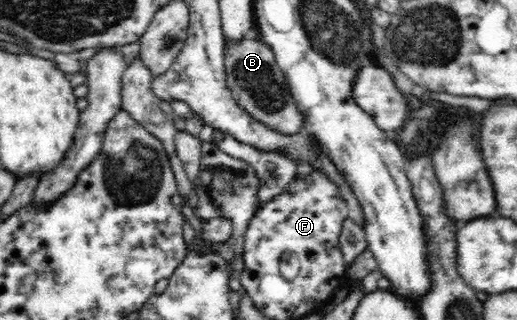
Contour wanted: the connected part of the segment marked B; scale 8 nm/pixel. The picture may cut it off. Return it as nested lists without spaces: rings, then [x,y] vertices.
[[[252,35],[239,42],[227,42],[224,50],[226,85],[237,105],[257,121],[286,135],[303,133],[304,122],[301,112],[289,92],[288,84],[275,58],[266,44]]]

